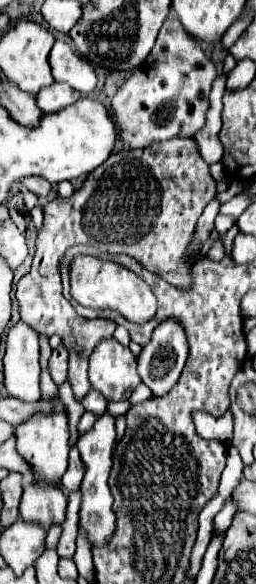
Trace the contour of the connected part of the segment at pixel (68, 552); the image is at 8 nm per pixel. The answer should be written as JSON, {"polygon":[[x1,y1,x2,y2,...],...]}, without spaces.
{"polygon":[[79,492,69,494,69,508,67,508,67,520,63,522,63,532,57,544,57,554,61,558,73,558,75,554,75,540,77,540,77,522,79,522,79,504,81,496]]}

